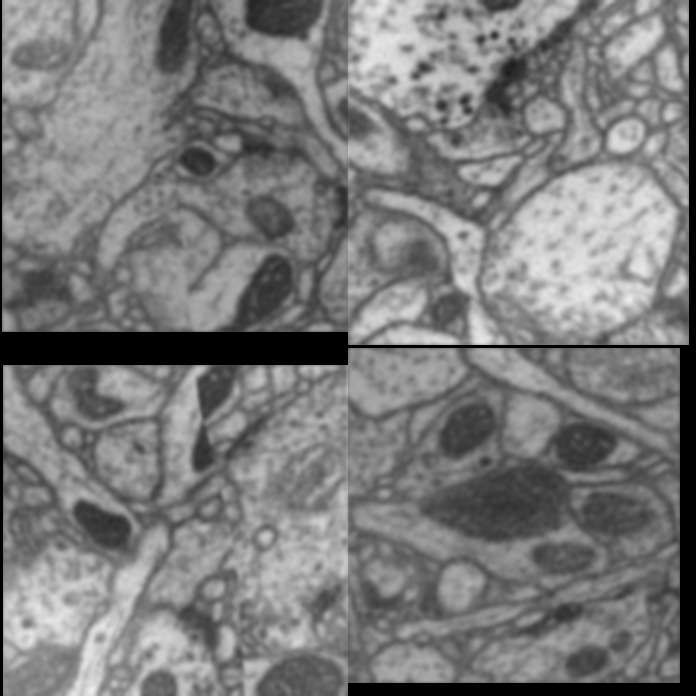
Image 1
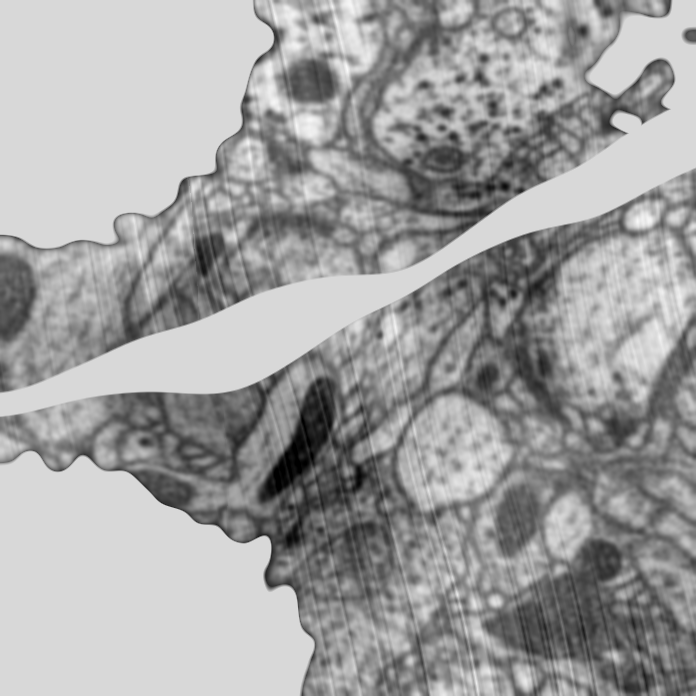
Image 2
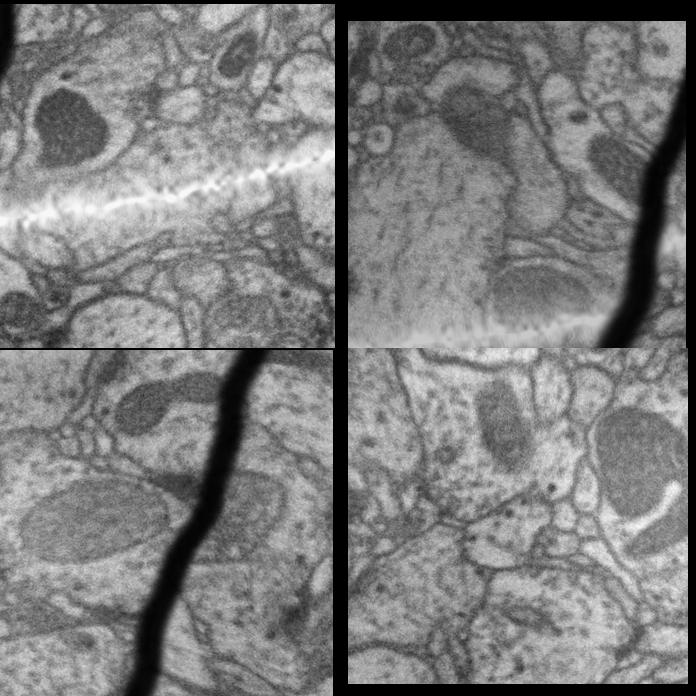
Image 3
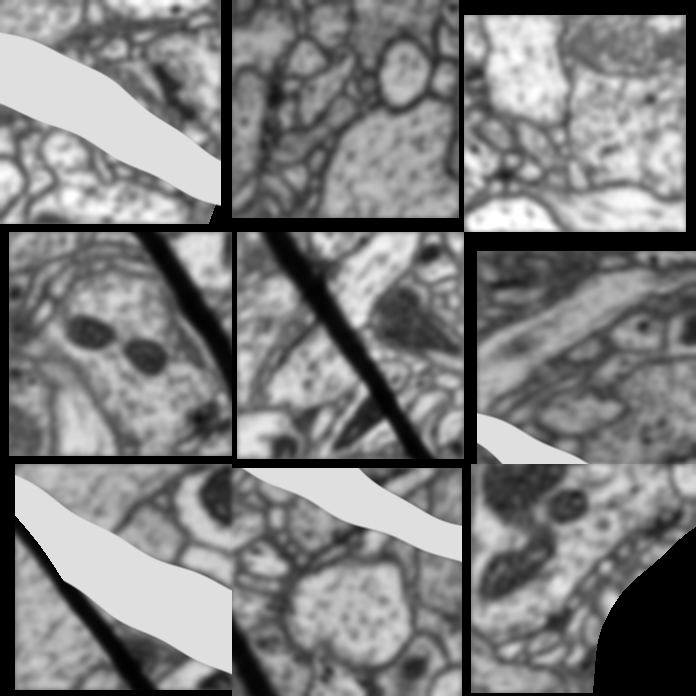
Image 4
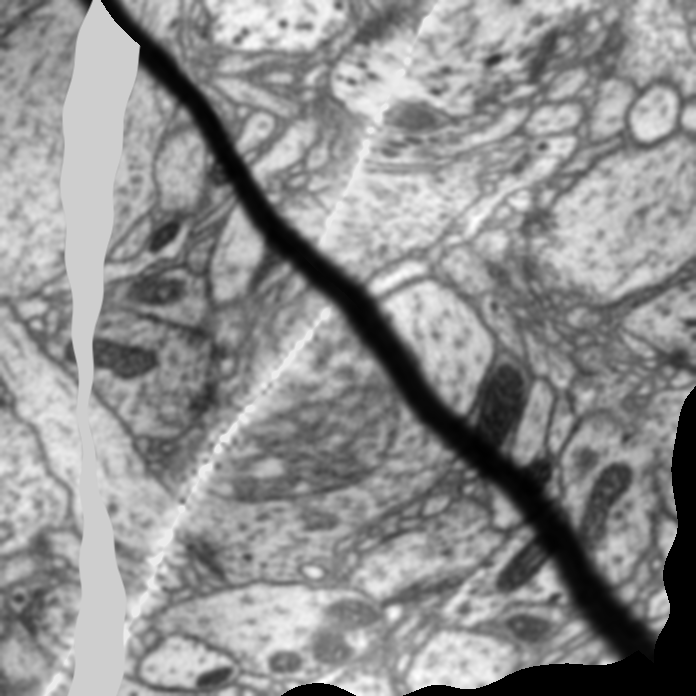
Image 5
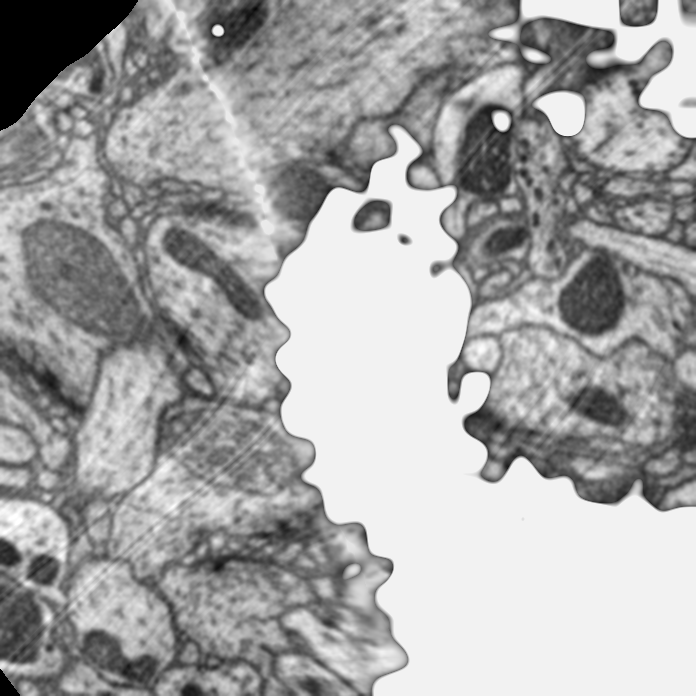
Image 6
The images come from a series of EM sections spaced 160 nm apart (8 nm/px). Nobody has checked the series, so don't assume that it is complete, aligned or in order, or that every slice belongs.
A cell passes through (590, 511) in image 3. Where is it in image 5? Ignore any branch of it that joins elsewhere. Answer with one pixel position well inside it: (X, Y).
(562, 425)

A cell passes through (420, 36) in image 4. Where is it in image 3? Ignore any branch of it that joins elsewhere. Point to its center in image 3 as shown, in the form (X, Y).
(303, 11)

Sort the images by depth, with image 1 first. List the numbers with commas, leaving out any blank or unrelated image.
1, 2, 5, 4, 6, 3

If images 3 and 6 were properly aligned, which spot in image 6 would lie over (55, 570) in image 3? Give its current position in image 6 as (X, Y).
(15, 288)

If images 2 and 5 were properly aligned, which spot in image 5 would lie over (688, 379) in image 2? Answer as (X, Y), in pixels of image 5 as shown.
(658, 310)

